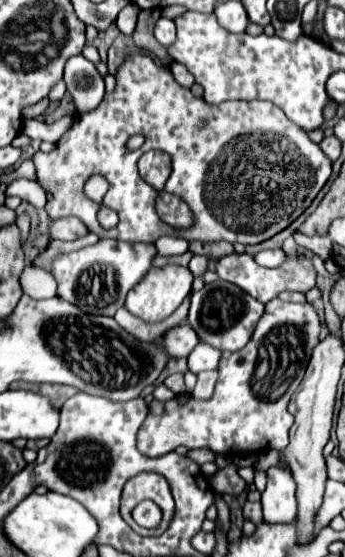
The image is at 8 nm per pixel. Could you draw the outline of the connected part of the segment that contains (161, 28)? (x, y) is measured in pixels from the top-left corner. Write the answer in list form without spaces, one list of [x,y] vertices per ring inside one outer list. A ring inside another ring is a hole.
[[[161,17],[161,19],[155,23],[153,35],[155,35],[155,39],[157,39],[163,47],[169,47],[169,45],[175,41],[175,23],[173,23],[173,19]]]

